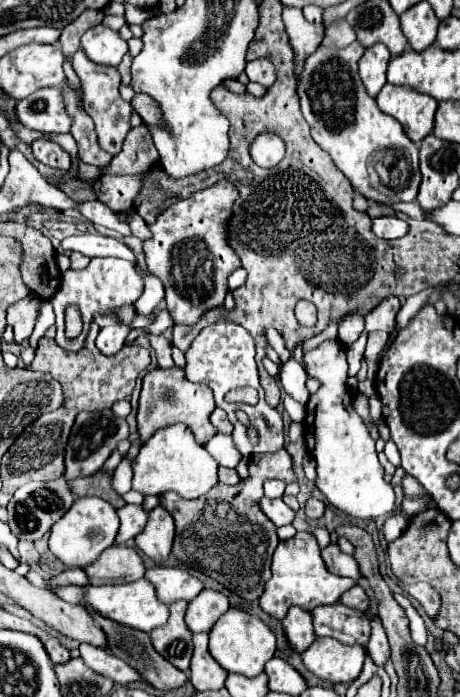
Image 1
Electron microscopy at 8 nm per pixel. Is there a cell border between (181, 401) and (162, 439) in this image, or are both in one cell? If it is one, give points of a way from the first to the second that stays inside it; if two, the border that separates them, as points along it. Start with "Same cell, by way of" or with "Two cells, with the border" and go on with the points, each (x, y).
Two cells, with the border (161, 428), (183, 423), (191, 430), (195, 440), (203, 445)

